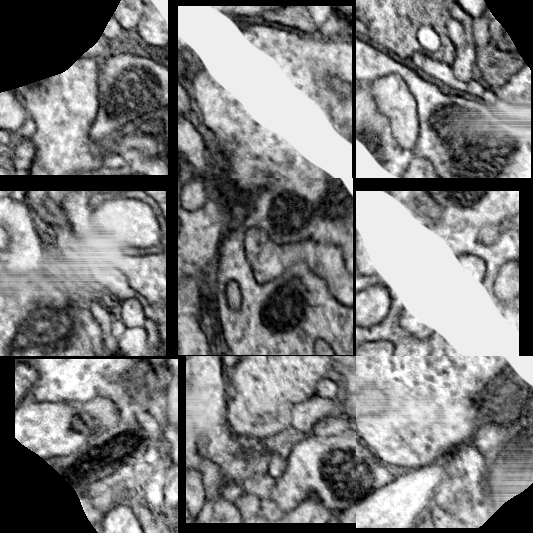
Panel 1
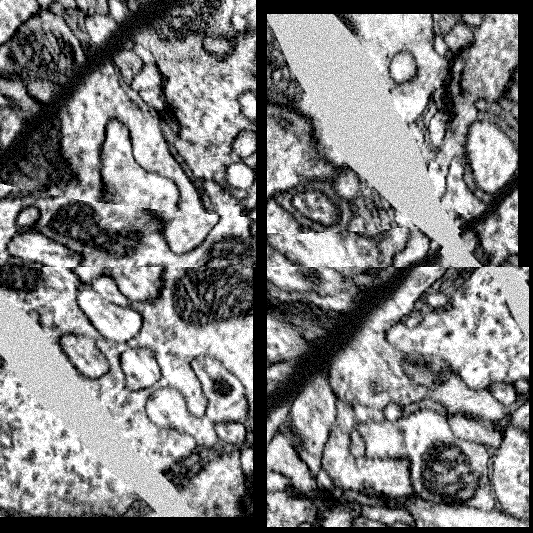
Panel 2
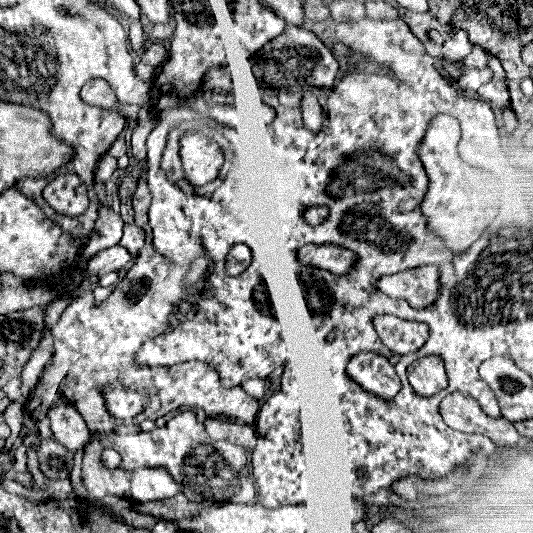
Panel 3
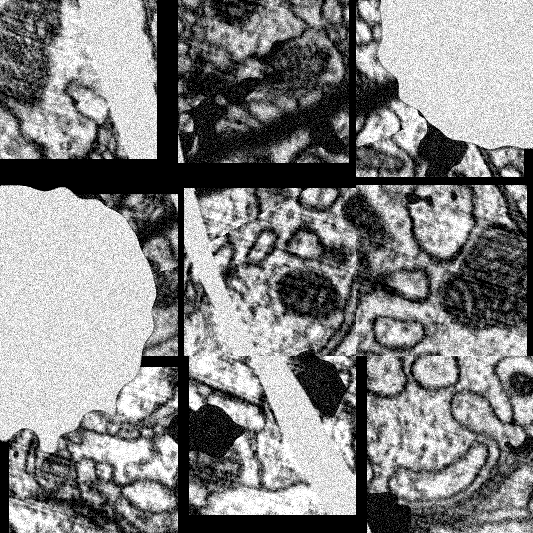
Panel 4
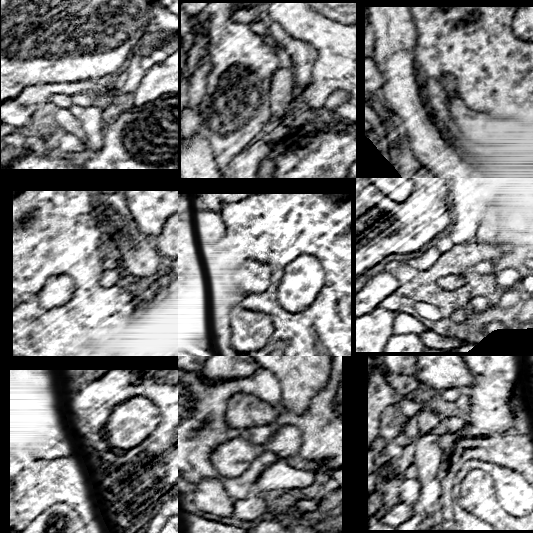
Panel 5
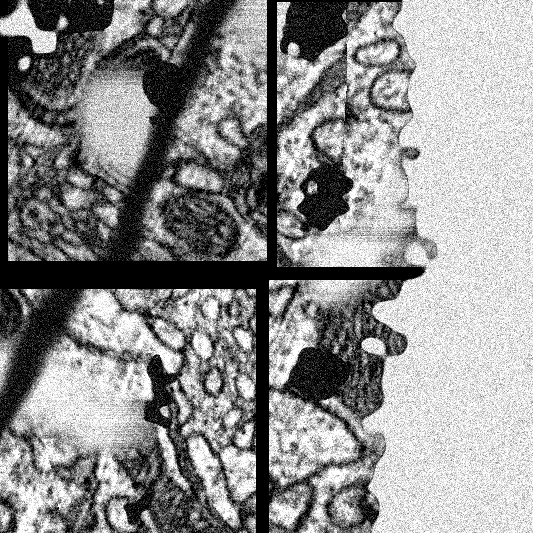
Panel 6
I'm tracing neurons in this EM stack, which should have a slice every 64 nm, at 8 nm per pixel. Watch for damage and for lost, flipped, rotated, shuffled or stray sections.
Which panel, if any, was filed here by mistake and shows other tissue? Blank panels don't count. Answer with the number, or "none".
none

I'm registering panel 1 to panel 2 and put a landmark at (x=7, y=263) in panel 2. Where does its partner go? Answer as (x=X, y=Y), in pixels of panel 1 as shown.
(x=264, y=295)

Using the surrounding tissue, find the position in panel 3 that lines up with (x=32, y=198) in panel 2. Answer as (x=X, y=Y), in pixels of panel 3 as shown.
(x=321, y=200)

